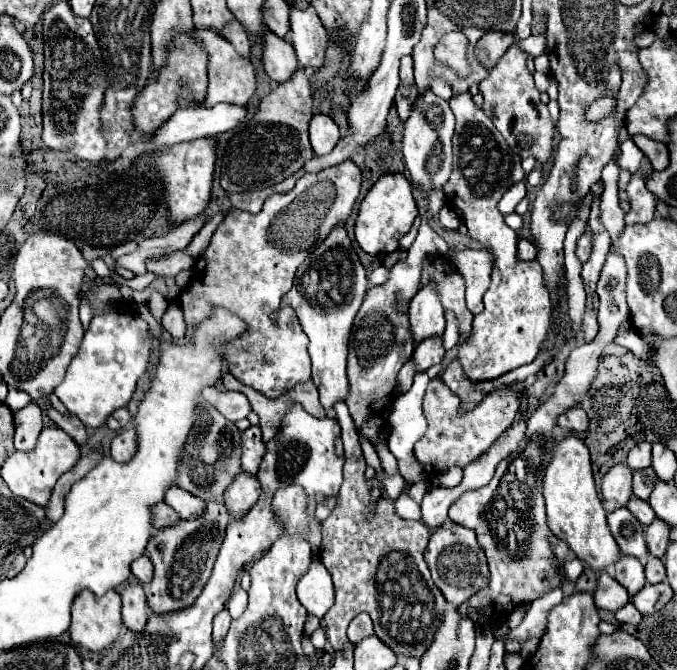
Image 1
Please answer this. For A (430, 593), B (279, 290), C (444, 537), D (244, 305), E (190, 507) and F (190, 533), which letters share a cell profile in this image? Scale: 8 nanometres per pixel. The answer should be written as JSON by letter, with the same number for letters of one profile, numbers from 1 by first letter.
{"A":1,"B":2,"C":3,"D":2,"E":4,"F":5}

